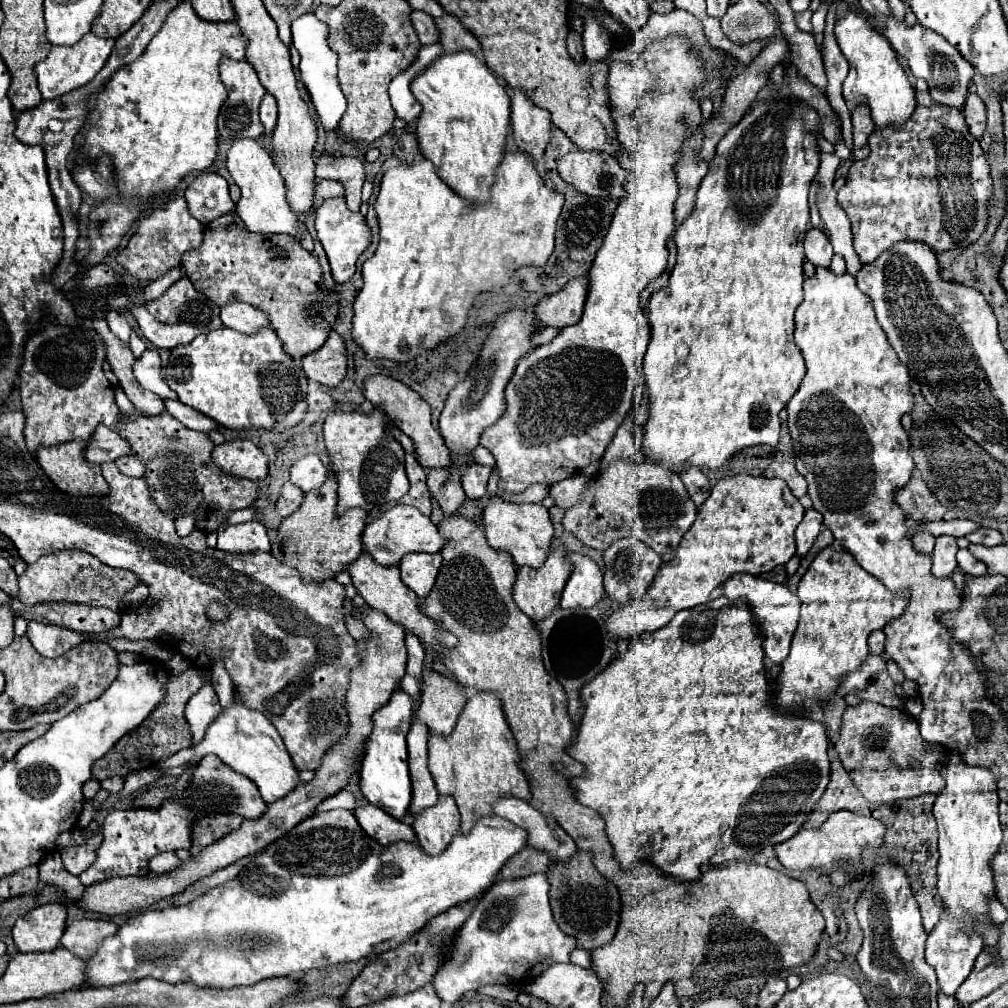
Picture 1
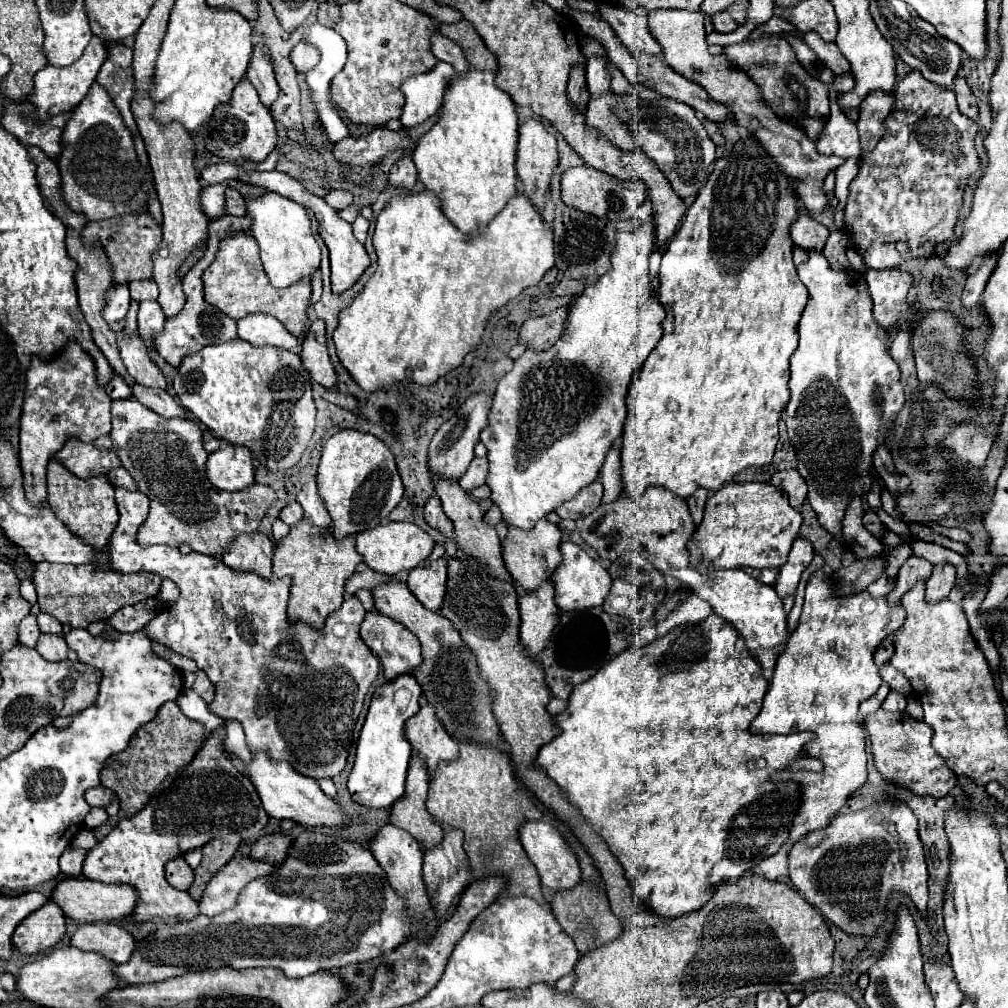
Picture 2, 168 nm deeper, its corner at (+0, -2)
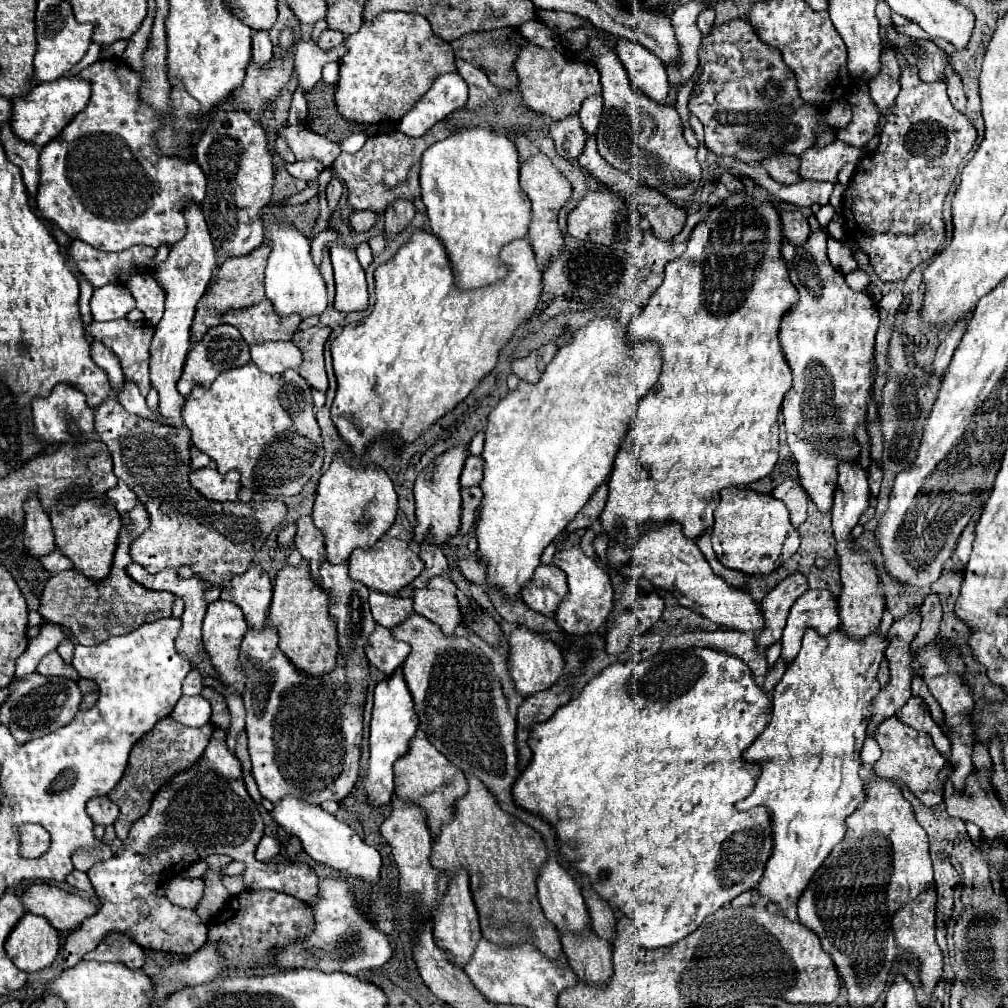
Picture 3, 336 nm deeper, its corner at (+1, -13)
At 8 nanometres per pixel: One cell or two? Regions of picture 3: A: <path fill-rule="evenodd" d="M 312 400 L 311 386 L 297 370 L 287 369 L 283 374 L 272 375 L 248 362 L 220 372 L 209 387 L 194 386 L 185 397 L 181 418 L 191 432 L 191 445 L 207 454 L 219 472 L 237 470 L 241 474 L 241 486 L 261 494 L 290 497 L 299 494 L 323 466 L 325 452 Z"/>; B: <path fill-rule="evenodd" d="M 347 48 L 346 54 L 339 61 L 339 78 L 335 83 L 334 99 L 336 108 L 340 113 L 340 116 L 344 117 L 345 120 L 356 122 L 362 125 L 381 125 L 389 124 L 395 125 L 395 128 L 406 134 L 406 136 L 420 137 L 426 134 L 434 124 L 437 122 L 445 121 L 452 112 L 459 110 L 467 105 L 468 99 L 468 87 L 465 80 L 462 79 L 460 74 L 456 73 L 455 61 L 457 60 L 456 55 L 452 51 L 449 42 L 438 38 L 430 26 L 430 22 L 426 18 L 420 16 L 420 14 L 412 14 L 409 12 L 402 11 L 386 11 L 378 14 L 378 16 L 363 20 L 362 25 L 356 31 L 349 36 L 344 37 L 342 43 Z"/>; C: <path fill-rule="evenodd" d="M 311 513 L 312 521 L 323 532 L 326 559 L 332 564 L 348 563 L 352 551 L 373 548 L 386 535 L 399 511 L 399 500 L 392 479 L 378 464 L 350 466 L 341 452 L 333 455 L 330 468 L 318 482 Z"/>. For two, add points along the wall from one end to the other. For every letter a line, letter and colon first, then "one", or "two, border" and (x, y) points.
A: one
B: two, border (455, 73), (453, 71), (442, 73), (395, 125)
C: one

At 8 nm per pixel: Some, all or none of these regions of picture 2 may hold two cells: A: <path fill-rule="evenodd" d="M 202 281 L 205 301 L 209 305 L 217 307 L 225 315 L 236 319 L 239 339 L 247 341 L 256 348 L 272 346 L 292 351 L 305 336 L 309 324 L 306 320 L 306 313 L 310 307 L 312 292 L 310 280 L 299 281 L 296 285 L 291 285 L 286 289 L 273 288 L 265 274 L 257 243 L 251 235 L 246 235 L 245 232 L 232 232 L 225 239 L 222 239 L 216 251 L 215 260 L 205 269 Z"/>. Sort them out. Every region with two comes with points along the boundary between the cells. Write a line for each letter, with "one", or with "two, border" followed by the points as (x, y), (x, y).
A: two, border (236, 320), (251, 313), (269, 314), (274, 316), (295, 336), (301, 338)

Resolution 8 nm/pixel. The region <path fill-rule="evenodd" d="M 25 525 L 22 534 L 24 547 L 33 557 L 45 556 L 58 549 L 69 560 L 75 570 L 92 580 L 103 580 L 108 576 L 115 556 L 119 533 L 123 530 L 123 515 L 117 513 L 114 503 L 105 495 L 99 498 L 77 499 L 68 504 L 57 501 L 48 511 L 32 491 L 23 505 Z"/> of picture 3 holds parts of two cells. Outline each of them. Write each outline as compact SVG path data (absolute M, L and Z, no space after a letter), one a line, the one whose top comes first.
M32 491L23 505L25 525L22 534L24 547L33 557L45 556L56 549L55 538L51 527L49 514L38 497Z
M105 495L99 498L77 499L68 504L57 501L47 514L55 538L56 549L72 560L75 570L92 580L108 576L115 556L119 533L123 530L123 515L117 513L114 503Z

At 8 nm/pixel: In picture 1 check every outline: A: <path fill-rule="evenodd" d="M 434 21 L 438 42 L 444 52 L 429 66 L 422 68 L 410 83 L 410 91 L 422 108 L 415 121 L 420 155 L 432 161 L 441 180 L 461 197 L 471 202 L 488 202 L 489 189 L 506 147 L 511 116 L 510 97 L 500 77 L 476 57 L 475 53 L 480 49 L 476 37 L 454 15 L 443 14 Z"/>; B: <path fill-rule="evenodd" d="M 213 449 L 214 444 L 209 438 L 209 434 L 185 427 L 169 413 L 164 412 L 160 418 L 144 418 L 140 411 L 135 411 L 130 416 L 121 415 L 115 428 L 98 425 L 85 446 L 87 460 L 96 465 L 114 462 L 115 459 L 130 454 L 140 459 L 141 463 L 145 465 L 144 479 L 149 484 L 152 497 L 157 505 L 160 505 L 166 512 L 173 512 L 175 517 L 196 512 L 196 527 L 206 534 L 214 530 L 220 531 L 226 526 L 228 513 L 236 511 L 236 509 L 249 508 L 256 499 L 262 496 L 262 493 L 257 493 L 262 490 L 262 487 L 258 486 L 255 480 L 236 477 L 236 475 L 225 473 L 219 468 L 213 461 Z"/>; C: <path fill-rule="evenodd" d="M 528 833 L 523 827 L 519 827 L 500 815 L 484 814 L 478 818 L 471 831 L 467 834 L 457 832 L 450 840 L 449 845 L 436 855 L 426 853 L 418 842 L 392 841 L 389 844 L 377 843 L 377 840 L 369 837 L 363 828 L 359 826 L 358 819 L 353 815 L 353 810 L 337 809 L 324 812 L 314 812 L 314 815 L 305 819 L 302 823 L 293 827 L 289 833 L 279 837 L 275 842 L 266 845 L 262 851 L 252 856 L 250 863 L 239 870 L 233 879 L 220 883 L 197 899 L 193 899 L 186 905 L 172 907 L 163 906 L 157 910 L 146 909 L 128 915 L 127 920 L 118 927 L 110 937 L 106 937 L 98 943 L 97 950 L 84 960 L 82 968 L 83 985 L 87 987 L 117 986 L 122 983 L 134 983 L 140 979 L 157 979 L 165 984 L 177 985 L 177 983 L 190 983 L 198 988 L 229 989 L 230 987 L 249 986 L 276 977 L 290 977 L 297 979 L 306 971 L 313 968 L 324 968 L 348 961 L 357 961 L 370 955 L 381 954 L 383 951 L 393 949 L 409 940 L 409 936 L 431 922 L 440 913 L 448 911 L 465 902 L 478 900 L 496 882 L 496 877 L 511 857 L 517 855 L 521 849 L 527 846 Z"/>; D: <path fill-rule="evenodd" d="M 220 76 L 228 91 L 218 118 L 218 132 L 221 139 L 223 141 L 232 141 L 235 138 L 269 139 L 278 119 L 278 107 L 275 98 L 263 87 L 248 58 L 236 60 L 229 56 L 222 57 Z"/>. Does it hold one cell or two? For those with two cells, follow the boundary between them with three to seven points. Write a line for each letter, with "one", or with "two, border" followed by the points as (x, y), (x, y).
A: two, border (444, 52), (468, 49), (474, 53)
B: two, border (115, 428), (130, 445), (132, 453)
C: one
D: two, border (267, 91), (258, 106), (258, 115), (262, 129), (261, 137)

